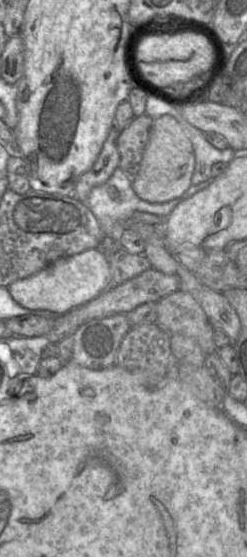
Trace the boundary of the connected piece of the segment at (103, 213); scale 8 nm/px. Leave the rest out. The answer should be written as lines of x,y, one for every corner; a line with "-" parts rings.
118,167
106,183
91,190
86,205
98,220
104,236
112,237
114,233
122,232
127,227
125,224
132,220
134,213
148,212
161,218
166,218
169,215
167,210
171,210
182,198
181,195
168,202
150,203
137,196
131,183
121,168

